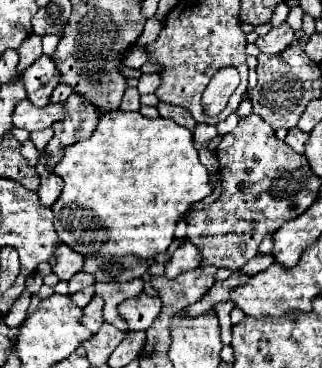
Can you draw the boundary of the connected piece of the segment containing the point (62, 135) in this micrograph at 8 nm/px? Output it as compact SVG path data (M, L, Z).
M71 94L67 98L67 116L53 124L55 130L55 142L59 146L71 146L95 130L95 124L99 120L99 112L93 104L89 104L81 94Z

